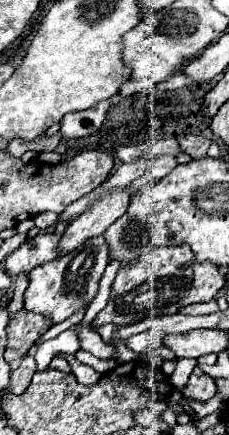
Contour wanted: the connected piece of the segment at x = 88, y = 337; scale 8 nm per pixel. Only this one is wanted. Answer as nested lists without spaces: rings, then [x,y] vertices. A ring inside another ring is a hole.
[[[73,325],[73,329],[77,331],[83,351],[89,351],[91,355],[95,355],[99,359],[113,359],[115,357],[115,349],[111,345],[105,345],[103,339],[95,331],[91,331],[91,325]]]

